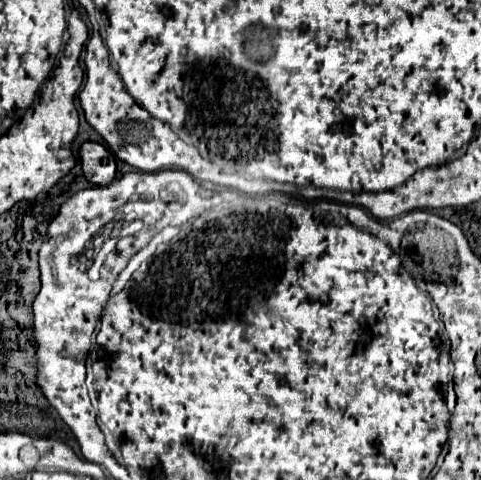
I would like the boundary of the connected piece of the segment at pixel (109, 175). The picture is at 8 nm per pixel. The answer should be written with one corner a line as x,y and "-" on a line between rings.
85,141
79,147
79,161
87,181
95,185
109,185
115,177
115,157
101,143

